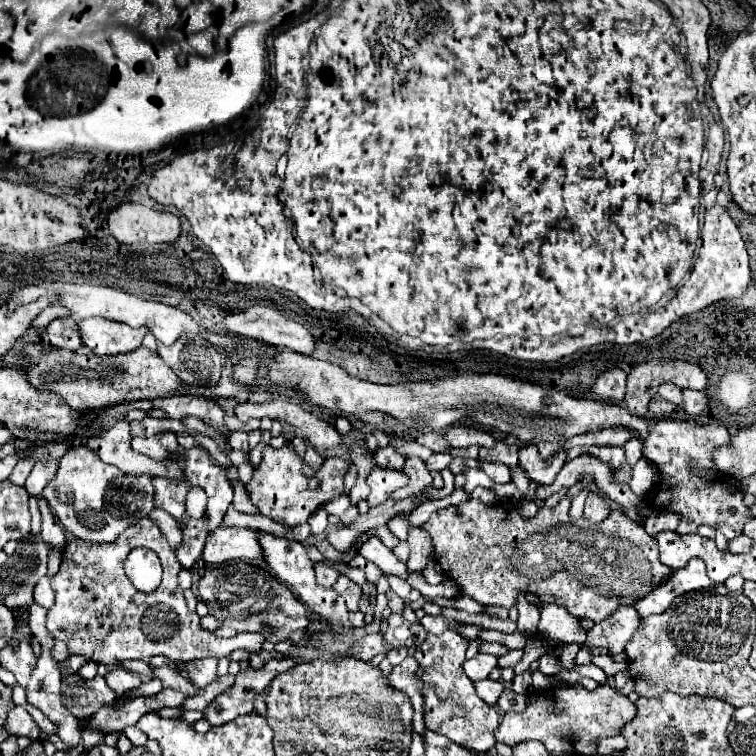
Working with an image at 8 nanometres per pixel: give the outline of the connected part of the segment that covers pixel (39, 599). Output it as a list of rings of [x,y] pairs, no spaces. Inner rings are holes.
[[[48,576],[40,578],[40,582],[34,588],[34,602],[36,604],[44,604],[46,608],[52,608],[54,606],[54,598],[56,598],[56,594],[54,594],[54,590],[50,586],[50,578]]]

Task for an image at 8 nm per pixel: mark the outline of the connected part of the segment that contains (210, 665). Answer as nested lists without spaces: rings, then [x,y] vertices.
[[[202,658],[202,660],[188,660],[182,666],[182,672],[188,676],[188,680],[198,686],[204,688],[208,686],[212,680],[216,680],[216,658]]]

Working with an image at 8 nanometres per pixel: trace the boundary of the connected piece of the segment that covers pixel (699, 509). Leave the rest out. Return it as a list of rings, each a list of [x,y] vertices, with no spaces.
[[[658,420],[652,432],[648,434],[648,438],[644,440],[644,450],[642,450],[644,456],[650,462],[654,462],[662,474],[660,484],[648,496],[648,500],[654,508],[666,506],[672,512],[680,512],[682,520],[676,528],[678,534],[694,534],[698,526],[706,524],[720,530],[728,540],[732,540],[742,534],[744,524],[750,520],[750,512],[742,502],[742,494],[730,492],[722,476],[718,476],[716,480],[704,480],[688,470],[690,460],[694,458],[702,458],[696,460],[702,468],[714,468],[708,454],[712,454],[716,446],[728,442],[730,442],[730,434],[726,426],[714,422],[700,424],[696,420]]]

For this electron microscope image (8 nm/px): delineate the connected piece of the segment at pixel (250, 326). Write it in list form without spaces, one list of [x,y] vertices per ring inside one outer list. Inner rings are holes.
[[[252,306],[248,310],[228,314],[224,326],[238,336],[258,338],[300,354],[312,354],[316,350],[316,338],[304,324],[268,306]]]

